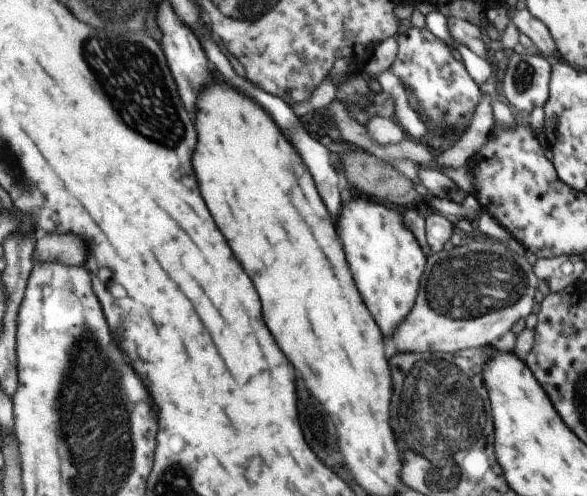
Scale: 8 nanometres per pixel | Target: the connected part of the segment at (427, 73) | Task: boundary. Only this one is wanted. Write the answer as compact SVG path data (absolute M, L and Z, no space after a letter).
M407 25L395 40L397 52L389 70L399 78L403 88L409 88L417 98L417 112L423 114L426 130L453 130L461 136L469 126L475 104L479 102L479 88L467 74L462 61L455 60L449 47L426 28Z

